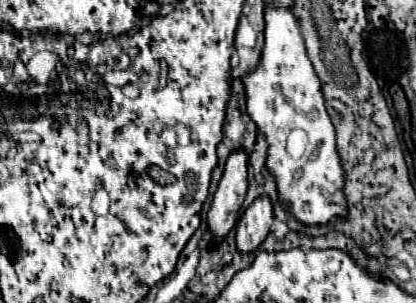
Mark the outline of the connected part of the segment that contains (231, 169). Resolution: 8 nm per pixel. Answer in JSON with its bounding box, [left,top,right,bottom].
[207,149,249,245]

